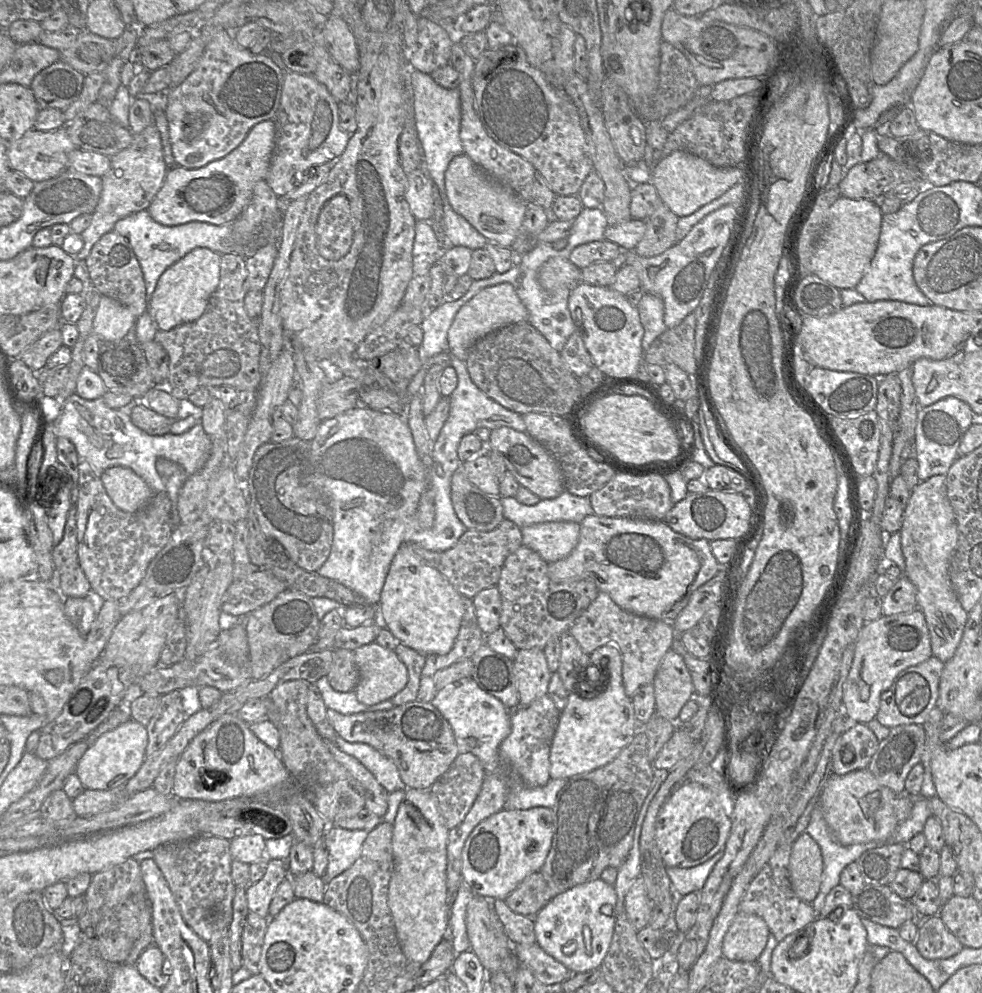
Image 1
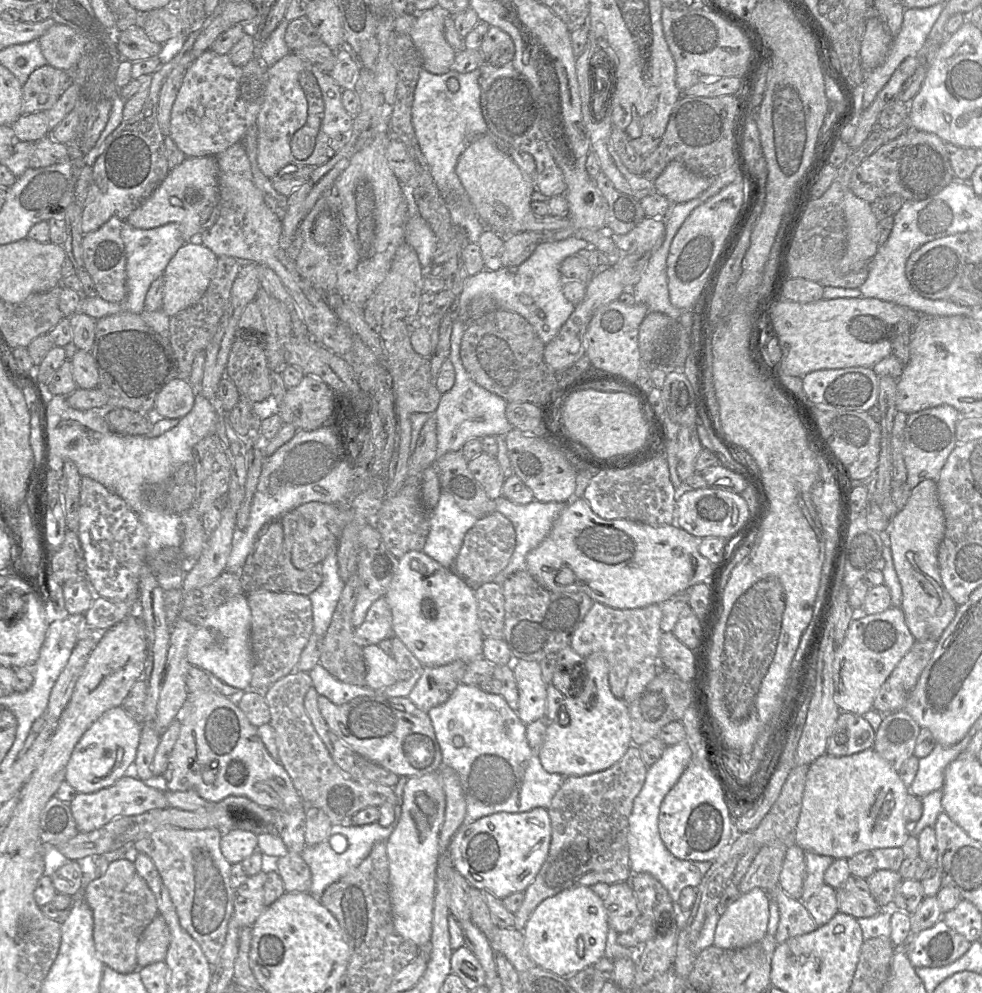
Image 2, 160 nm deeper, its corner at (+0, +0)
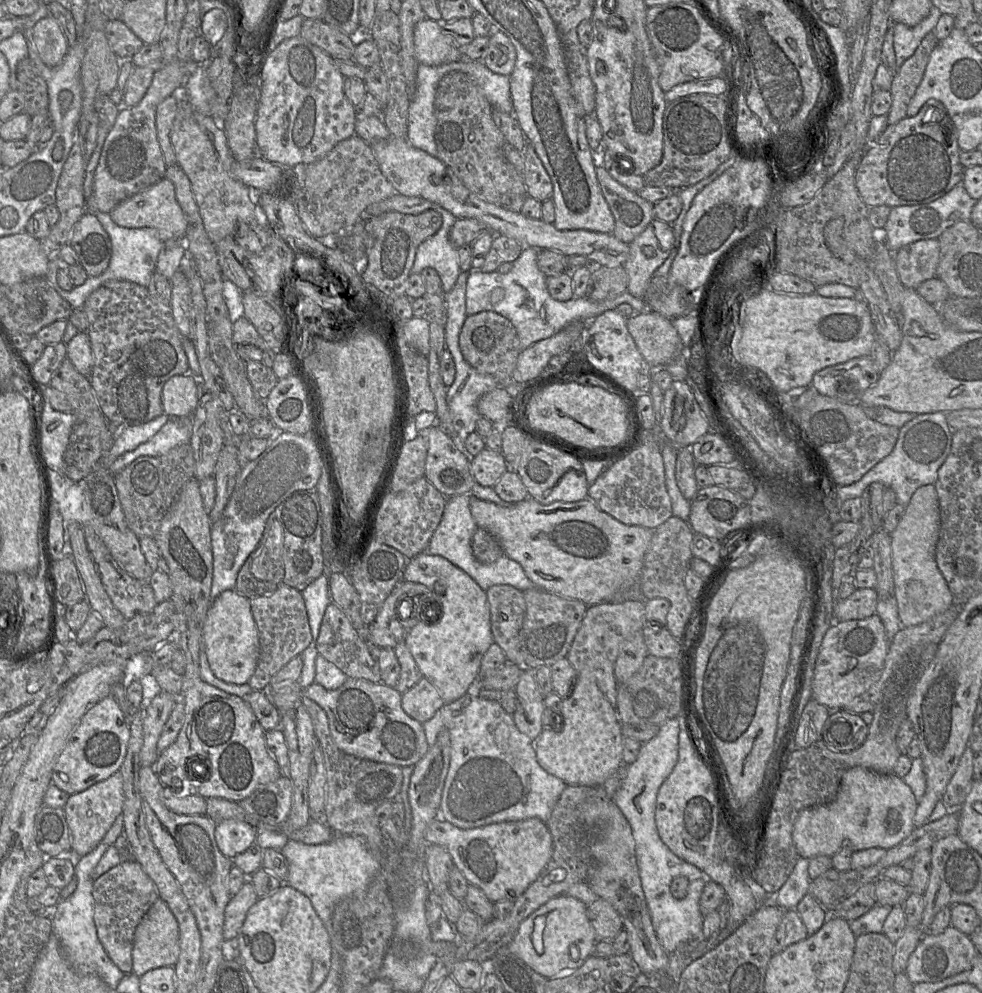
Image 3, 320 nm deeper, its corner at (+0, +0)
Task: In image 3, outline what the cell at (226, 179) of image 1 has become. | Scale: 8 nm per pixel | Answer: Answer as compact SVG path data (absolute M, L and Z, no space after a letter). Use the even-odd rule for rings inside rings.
M167 178L123 200L109 212L109 215L113 222L121 227L155 229L162 242L183 238L187 229L186 218L176 200L174 184Z

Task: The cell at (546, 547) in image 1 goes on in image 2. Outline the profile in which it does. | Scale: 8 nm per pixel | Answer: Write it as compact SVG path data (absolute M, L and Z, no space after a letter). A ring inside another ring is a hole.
M502 496L494 500L494 503L496 511L510 520L516 532L517 551L513 566L518 566L519 571L526 570L527 554L547 537L567 503L542 503L534 500L520 505Z

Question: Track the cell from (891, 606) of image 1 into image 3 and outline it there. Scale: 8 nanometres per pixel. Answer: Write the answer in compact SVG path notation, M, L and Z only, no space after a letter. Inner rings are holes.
M873 588L856 589L848 598L836 600L833 616L836 621L862 620L876 614L878 596Z

